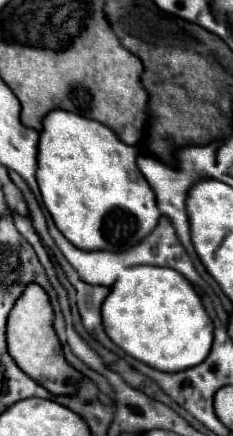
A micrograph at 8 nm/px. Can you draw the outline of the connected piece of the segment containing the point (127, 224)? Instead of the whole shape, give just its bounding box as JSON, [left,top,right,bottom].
[38,110,160,252]

